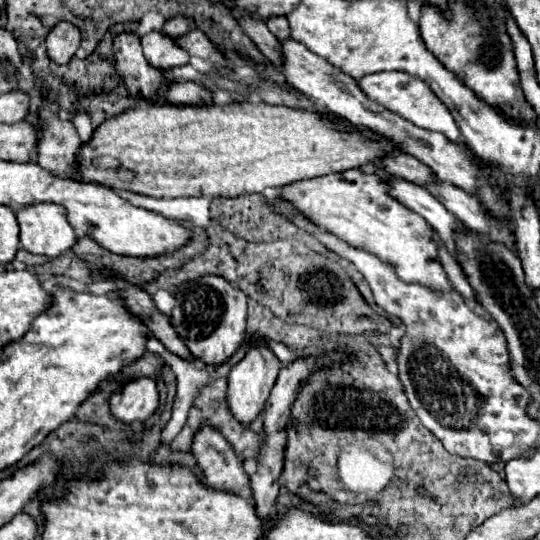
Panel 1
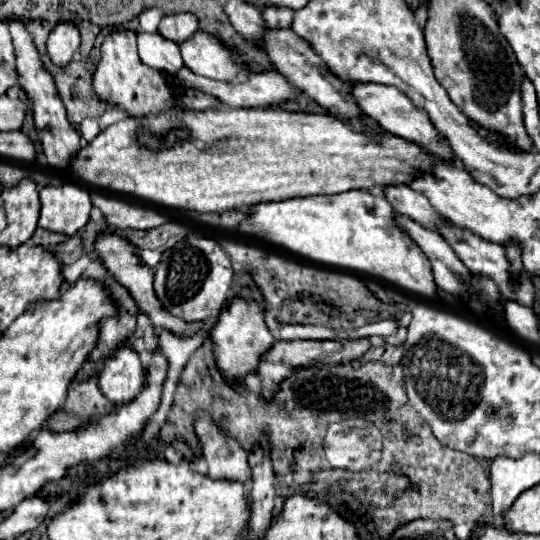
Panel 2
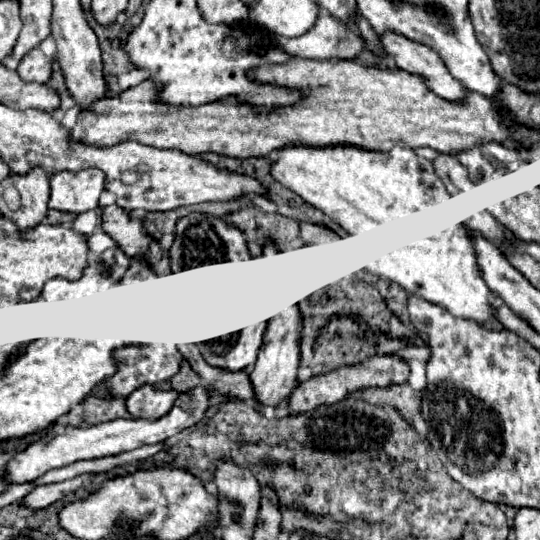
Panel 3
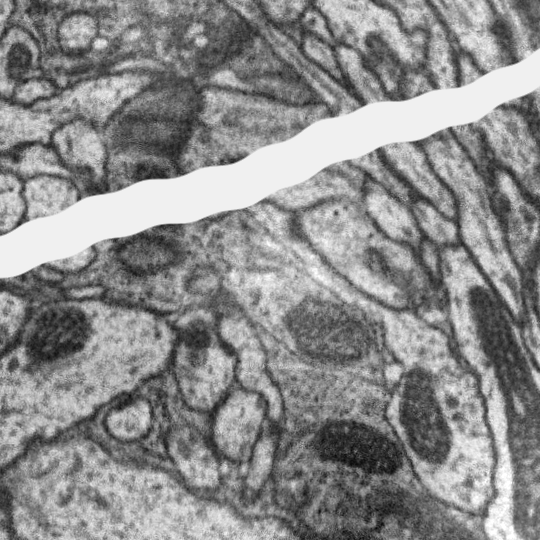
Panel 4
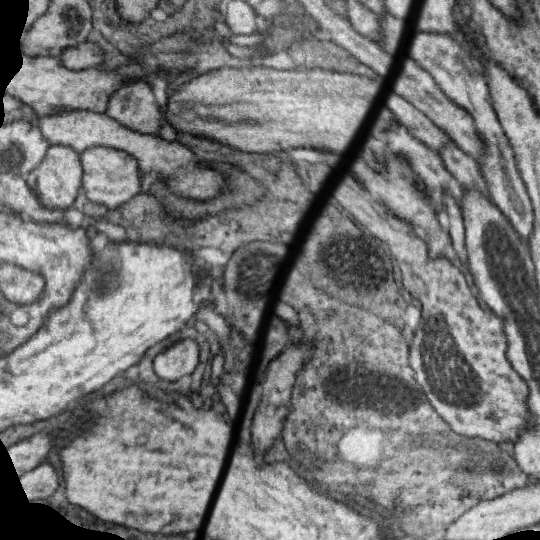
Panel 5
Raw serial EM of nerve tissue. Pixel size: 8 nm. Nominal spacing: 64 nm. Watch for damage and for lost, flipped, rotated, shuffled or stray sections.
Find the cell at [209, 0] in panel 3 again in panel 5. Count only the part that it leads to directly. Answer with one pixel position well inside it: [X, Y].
[242, 19]

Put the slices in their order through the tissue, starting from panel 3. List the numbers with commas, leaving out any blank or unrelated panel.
3, 2, 1, 5, 4

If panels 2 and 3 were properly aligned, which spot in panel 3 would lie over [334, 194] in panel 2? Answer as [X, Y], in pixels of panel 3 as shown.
[376, 154]

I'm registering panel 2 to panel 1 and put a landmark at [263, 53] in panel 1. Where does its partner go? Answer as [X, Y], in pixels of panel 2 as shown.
[261, 56]

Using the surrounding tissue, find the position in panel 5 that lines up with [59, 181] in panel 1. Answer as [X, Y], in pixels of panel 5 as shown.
[128, 129]

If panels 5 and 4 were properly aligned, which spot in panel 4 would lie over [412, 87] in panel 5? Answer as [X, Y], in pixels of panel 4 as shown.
[405, 163]

